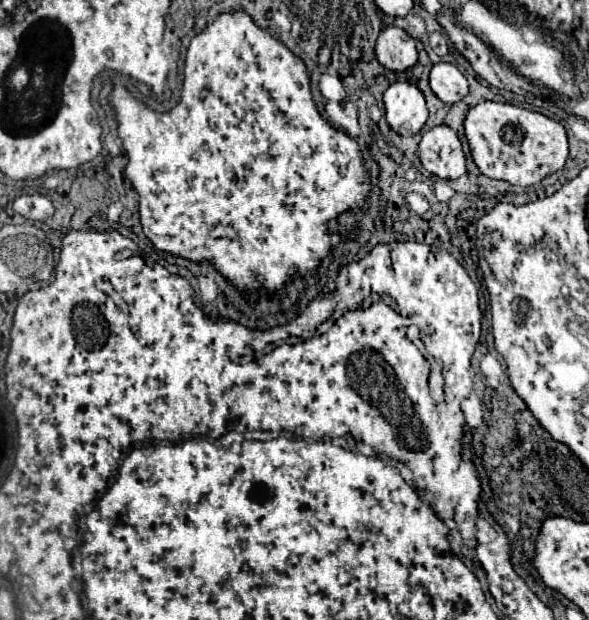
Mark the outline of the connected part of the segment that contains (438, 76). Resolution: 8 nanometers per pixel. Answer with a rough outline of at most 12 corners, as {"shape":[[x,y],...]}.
{"shape":[[451,63],[433,65],[429,83],[447,105],[469,93],[465,75]]}

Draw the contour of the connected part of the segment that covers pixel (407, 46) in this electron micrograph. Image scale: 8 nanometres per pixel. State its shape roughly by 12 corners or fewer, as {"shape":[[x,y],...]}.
{"shape":[[389,25],[375,55],[385,69],[407,71],[417,63],[415,39]]}

